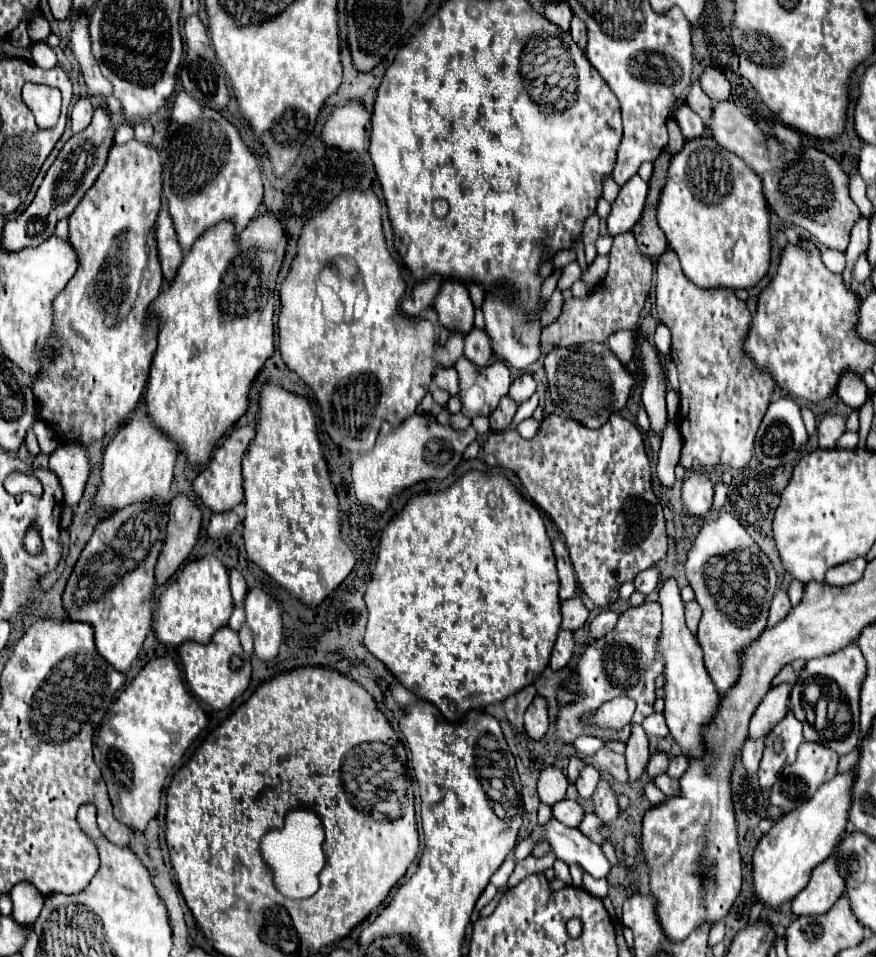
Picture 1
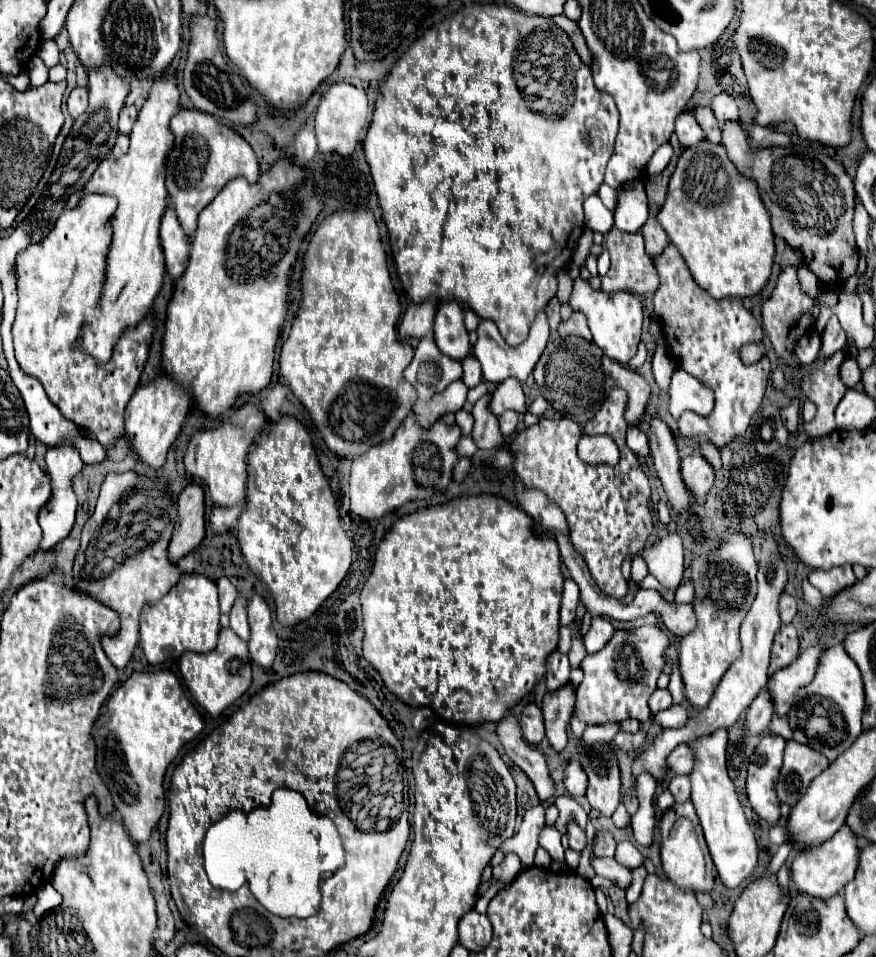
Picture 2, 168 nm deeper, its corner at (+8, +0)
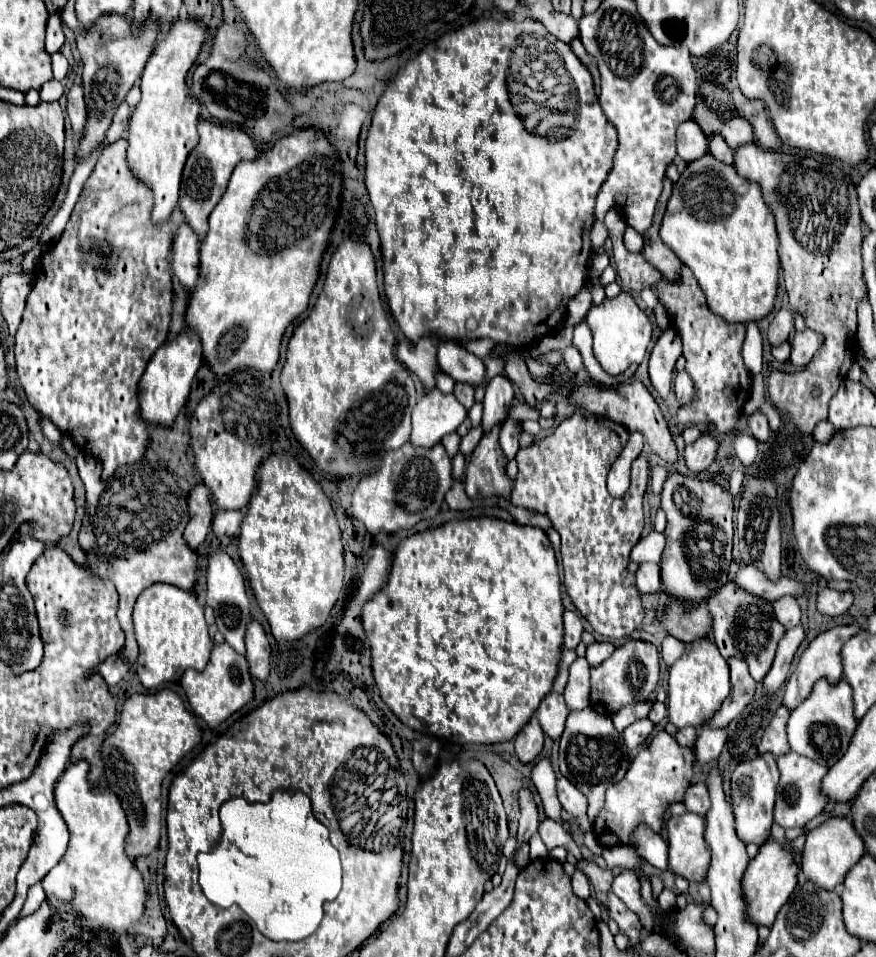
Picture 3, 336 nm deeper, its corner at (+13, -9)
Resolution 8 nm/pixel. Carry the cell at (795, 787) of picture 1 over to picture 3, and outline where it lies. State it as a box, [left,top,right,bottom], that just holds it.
[775,753,827,829]

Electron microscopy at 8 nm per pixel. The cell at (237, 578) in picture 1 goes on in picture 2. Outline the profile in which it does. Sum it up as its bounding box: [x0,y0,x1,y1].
[218,578,236,614]

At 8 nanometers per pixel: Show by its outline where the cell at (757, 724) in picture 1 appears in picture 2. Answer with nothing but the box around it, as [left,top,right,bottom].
[768,640,828,714]

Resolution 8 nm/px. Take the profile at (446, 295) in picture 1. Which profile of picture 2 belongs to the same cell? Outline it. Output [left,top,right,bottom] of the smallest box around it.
[434,304,472,360]

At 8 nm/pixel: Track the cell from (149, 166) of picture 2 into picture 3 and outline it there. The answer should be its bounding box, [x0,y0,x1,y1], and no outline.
[127,19,207,225]

